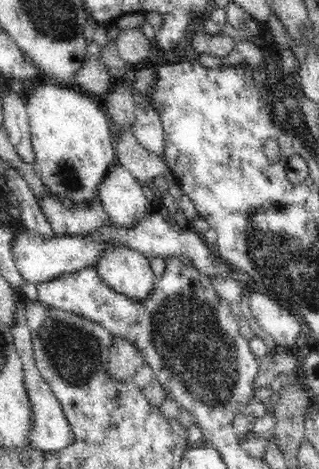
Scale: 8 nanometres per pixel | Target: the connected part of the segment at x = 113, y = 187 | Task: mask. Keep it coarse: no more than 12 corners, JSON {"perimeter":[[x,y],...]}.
{"perimeter":[[123,165],[99,187],[100,205],[117,227],[149,214],[148,191]]}

